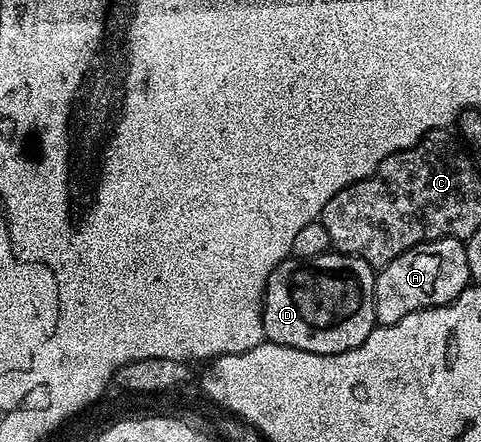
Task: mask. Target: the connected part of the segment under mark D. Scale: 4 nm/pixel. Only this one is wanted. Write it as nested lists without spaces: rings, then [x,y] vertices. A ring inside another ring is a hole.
[[[336,252],[304,260],[290,256],[279,263],[267,280],[265,295],[261,301],[261,319],[266,339],[280,346],[316,354],[347,352],[363,344],[374,326],[378,325],[375,316],[374,267],[368,266],[362,258]]]

